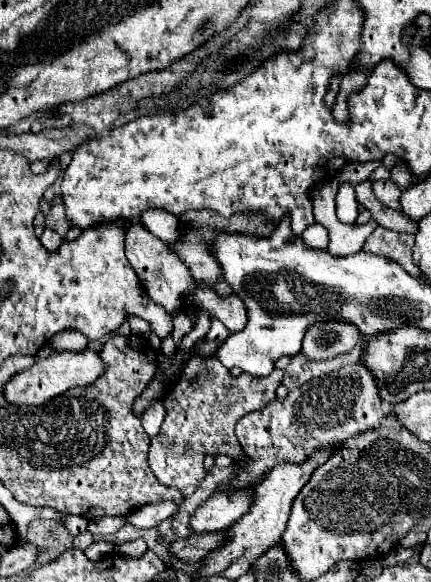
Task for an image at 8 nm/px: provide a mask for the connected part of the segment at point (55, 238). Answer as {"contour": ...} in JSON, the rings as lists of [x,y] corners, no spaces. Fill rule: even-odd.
{"contour":[[[46,228],[46,230],[44,230],[44,234],[40,236],[40,240],[42,240],[44,248],[46,248],[46,250],[50,250],[50,252],[58,250],[58,248],[60,248],[60,244],[62,244],[62,238],[60,238],[52,228]]]}

